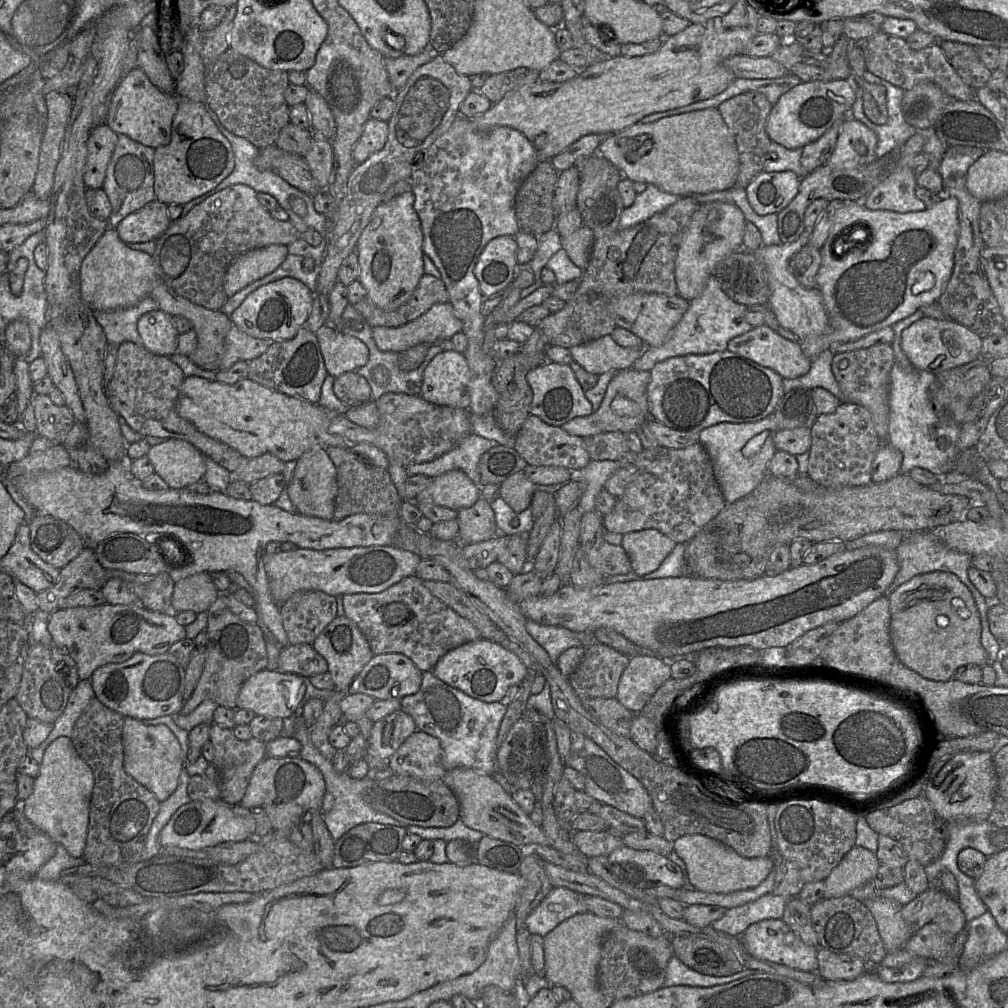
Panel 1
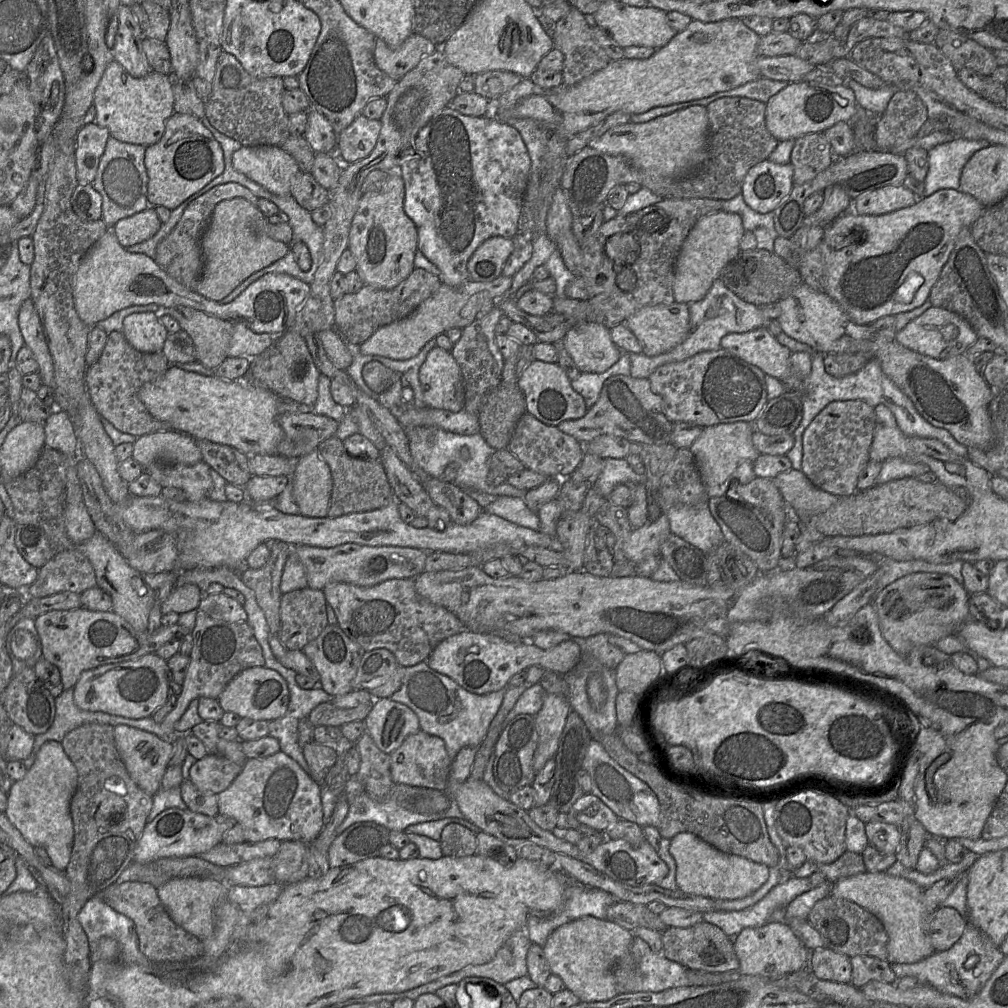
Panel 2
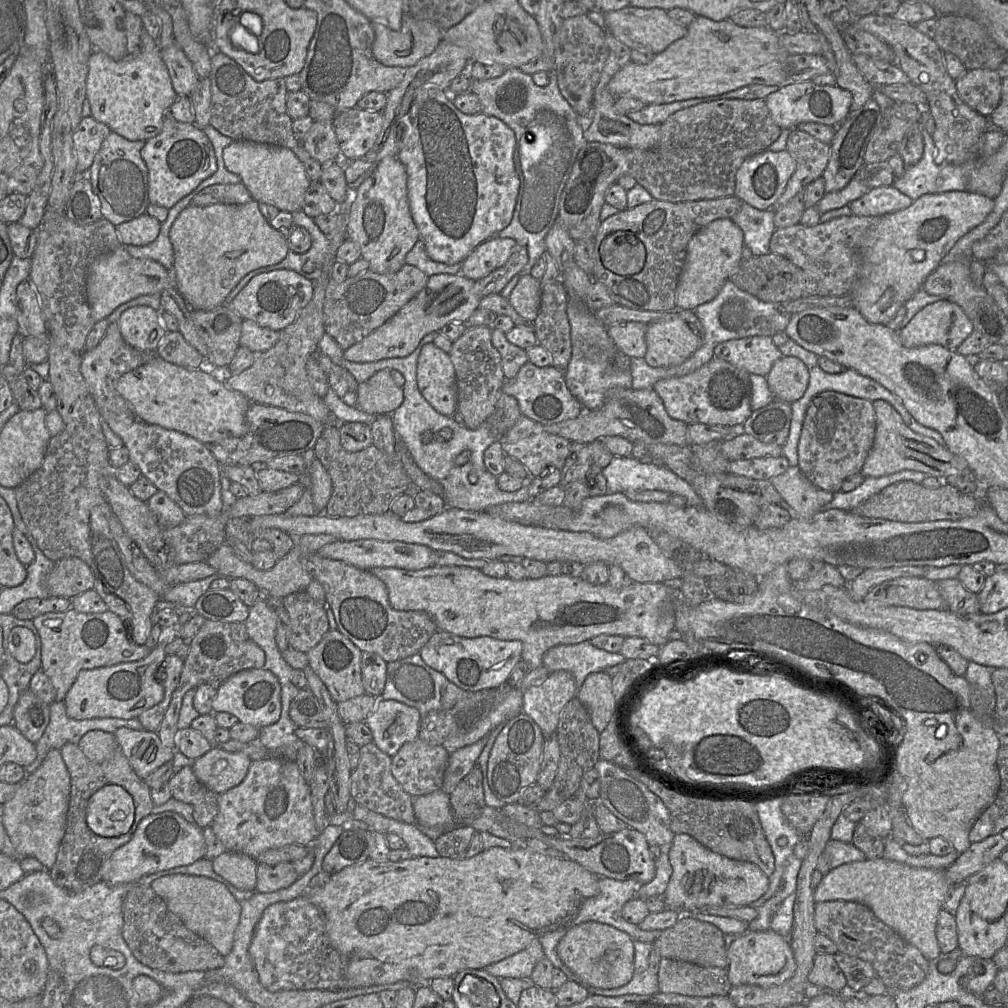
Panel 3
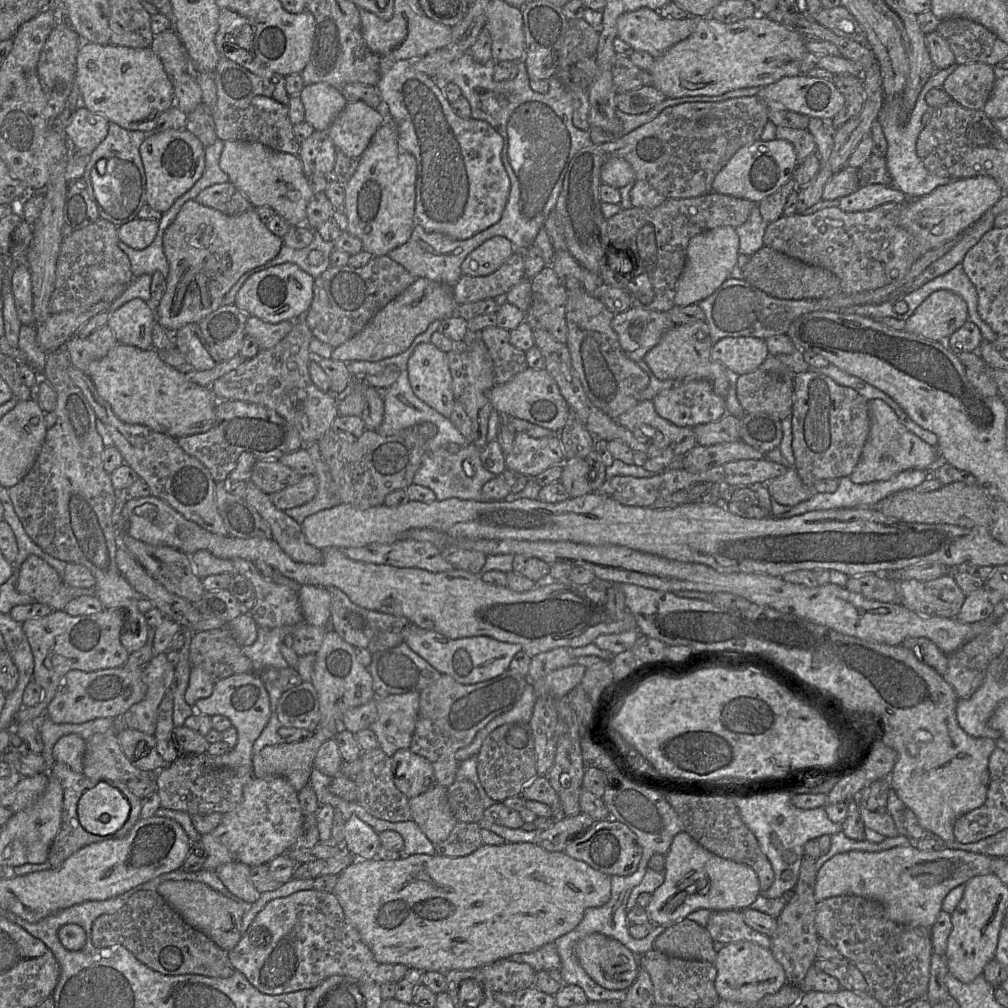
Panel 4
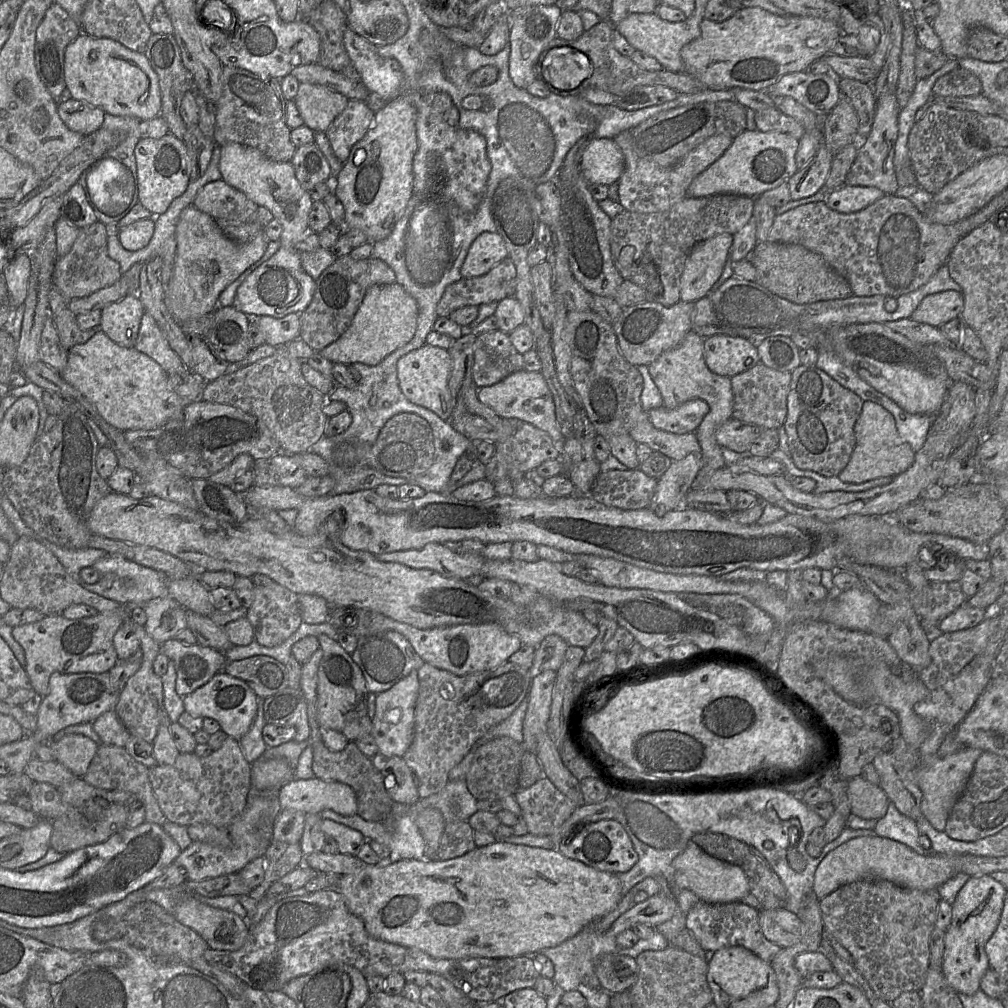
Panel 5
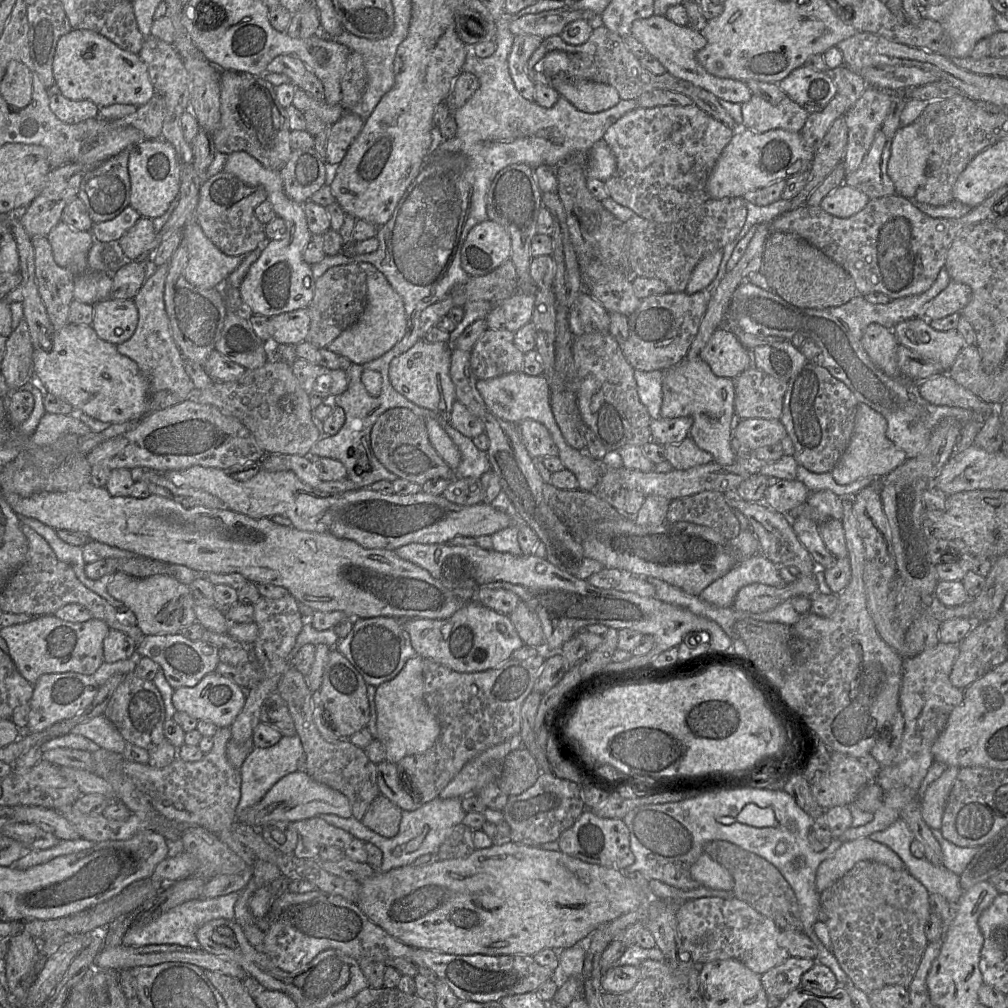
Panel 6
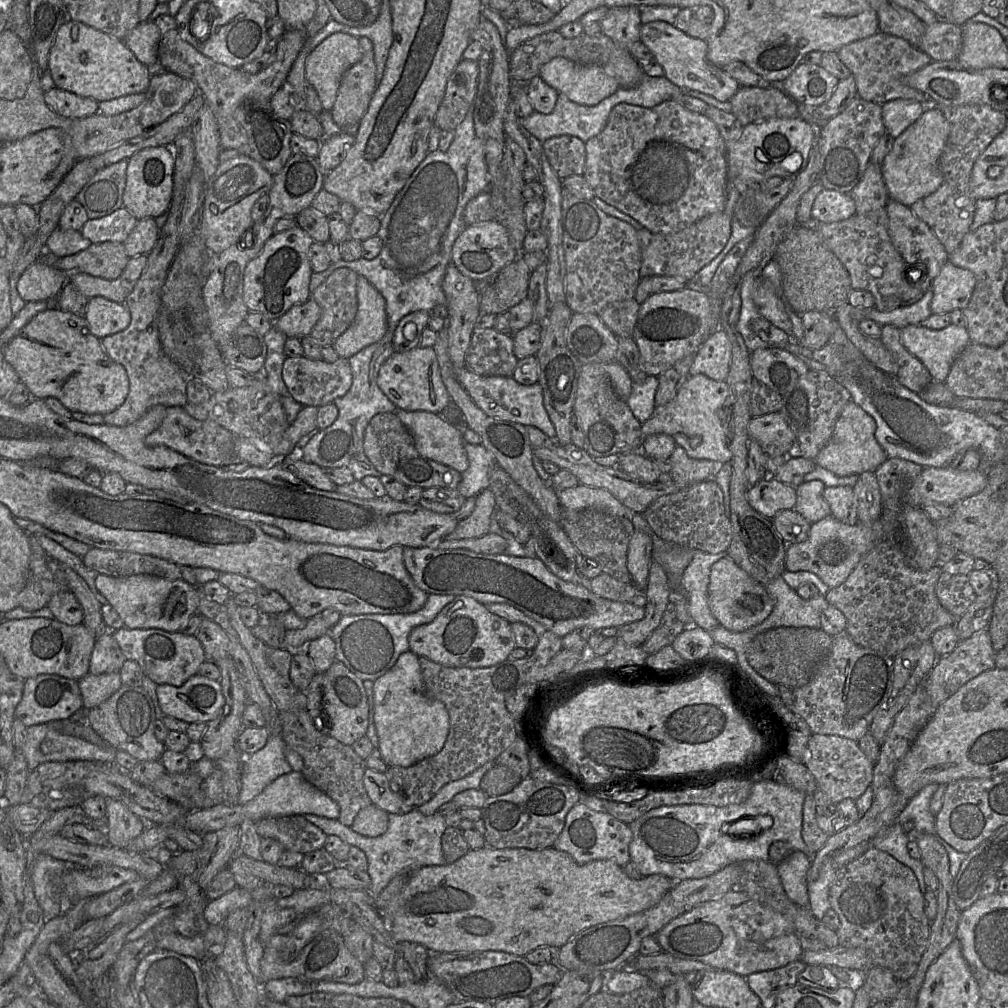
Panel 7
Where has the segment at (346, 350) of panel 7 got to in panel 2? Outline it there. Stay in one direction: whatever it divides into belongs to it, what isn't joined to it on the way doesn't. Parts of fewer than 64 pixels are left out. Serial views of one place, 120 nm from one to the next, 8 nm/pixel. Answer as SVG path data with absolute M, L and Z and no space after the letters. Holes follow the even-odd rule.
M500 276L489 282L467 281L457 288L441 284L438 291L422 302L410 315L378 329L369 339L360 344L363 355L380 355L394 360L414 357L438 335L451 328L465 328L475 321L477 311L489 301L498 301L510 289L512 277Z

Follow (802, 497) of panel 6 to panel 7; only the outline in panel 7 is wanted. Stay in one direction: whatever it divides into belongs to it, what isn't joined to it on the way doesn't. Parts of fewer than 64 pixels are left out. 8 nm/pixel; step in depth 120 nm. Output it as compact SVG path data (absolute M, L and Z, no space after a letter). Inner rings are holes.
M768 475L749 488L747 500L754 510L772 520L782 510L795 509L797 487L784 484Z

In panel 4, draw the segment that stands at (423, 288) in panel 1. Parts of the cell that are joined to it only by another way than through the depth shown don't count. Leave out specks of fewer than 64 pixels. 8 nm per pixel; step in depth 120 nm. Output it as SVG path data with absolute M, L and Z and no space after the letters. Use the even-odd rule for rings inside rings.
M387 255L375 256L359 268L330 266L315 279L313 299L305 322L314 338L335 348L361 332L383 307L416 279Z

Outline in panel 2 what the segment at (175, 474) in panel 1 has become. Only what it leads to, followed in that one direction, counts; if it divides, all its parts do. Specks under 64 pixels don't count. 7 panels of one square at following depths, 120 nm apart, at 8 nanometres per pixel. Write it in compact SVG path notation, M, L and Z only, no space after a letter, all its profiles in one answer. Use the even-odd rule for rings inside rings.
M170 430L137 437L132 457L145 469L153 462L194 465L203 460L195 439L185 433Z

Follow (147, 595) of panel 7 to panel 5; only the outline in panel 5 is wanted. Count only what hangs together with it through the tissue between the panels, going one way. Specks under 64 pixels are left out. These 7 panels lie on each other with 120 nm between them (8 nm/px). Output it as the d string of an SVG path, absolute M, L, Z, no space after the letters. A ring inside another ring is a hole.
M170 596L149 600L142 609L147 617L145 632L159 644L187 628L186 609Z

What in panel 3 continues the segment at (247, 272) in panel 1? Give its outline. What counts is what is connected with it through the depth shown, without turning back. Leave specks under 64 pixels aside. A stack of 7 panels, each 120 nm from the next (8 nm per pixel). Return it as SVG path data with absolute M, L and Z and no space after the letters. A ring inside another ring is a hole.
M258 202L245 204L213 204L204 207L189 205L177 216L169 238L174 252L173 271L176 289L194 310L212 310L223 305L225 298L248 273L258 268L278 264L289 248L283 231L270 226L261 214Z

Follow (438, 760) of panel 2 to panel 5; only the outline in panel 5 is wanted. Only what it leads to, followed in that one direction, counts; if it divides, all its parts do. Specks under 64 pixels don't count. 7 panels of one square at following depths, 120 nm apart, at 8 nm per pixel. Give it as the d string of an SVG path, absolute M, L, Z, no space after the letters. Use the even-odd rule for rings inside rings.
M377 755L371 760L382 772L385 788L394 802L413 805L420 799L416 777L403 757L386 759Z

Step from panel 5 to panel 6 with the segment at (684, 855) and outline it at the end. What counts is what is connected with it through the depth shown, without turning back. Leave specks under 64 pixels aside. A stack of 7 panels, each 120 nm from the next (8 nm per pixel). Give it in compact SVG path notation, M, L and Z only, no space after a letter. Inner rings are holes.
M703 852L690 867L691 877L704 886L713 890L732 891L733 877L727 869Z

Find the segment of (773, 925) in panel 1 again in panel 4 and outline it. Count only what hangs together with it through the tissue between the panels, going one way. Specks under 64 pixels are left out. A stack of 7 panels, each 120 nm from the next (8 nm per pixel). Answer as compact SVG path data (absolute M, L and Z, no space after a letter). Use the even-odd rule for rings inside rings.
M750 941L729 943L717 950L714 966L717 969L715 990L720 999L727 1001L757 1004L763 997L776 993L787 983L785 971L771 950Z

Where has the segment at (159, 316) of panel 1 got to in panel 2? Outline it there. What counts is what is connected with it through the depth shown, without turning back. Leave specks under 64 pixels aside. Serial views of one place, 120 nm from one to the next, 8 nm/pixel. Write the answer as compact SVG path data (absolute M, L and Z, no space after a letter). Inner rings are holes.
M153 312L132 313L123 321L122 334L129 344L143 353L161 352L169 334L159 315Z

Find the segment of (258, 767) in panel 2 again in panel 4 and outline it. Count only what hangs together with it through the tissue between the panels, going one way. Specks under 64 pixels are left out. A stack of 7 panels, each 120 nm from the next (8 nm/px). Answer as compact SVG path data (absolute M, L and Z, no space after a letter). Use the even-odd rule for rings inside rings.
M254 777L244 787L240 803L222 815L220 824L213 831L199 839L205 853L202 868L215 871L219 865L229 862L241 862L249 867L267 864L292 848L303 820L298 792L285 778Z

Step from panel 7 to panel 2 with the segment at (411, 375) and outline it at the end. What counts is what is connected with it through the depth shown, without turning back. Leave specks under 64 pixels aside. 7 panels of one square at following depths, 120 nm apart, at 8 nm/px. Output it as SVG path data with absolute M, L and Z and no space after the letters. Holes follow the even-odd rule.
M438 346L431 349L419 370L419 379L427 407L451 412L464 409L464 379L451 352Z

